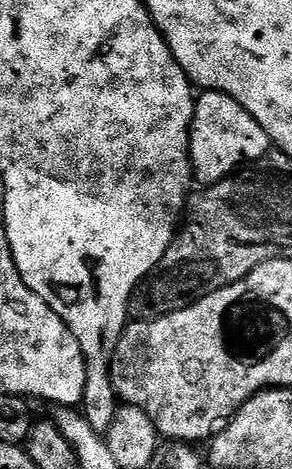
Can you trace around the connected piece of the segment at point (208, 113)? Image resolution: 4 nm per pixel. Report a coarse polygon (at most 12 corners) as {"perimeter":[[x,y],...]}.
{"perimeter":[[230,95],[196,97],[188,152],[197,186],[262,159],[262,123]]}

